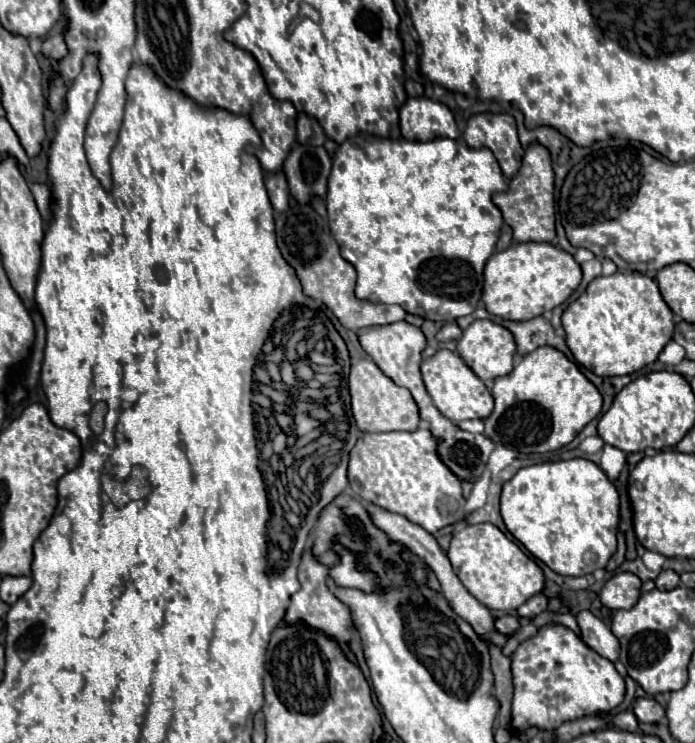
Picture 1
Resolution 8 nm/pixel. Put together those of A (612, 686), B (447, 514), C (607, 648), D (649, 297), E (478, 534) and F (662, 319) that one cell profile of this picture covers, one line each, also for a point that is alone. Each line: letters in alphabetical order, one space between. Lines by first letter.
A
B
C
D F
E

